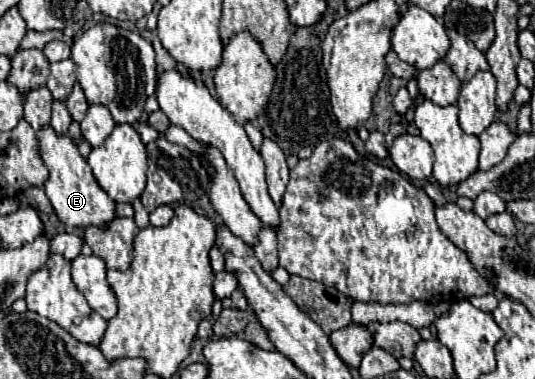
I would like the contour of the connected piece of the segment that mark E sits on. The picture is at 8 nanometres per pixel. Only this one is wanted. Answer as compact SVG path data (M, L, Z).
M44 126L36 132L38 152L48 168L48 180L44 182L44 192L50 198L58 218L68 226L104 226L114 218L114 202L98 186L92 168L86 158L80 156L76 142L68 134L56 134L52 126Z

